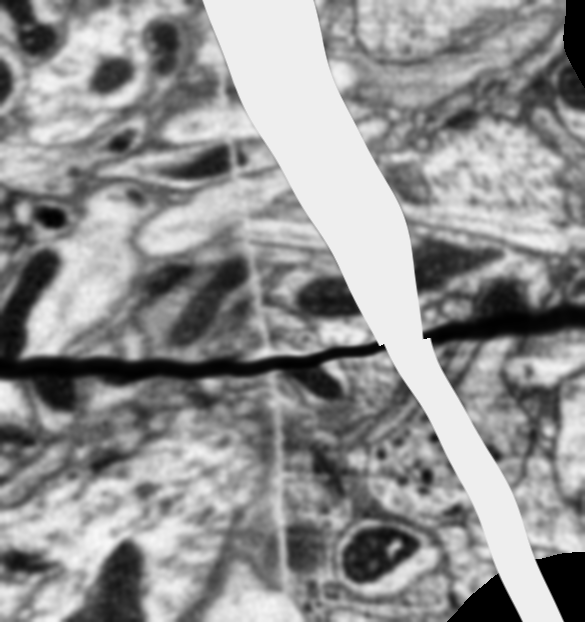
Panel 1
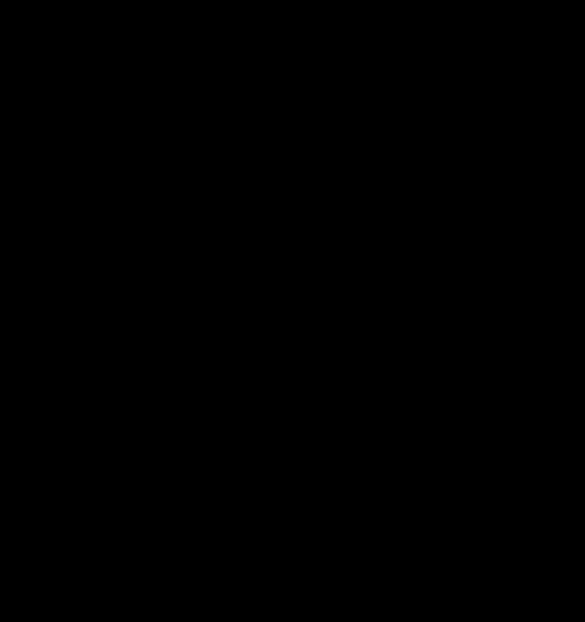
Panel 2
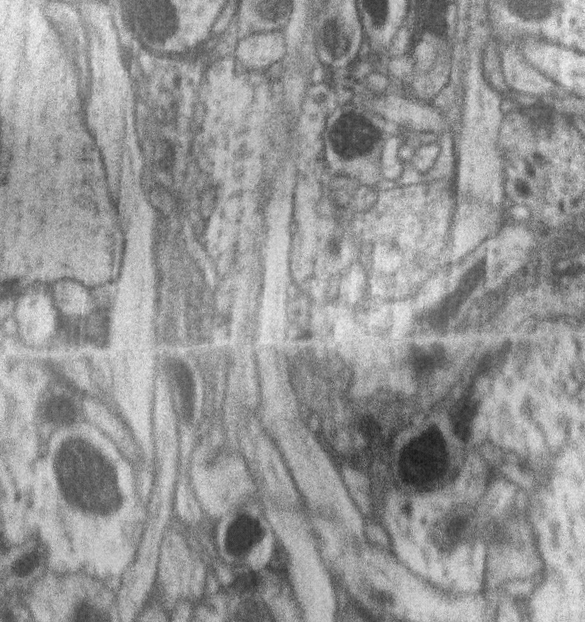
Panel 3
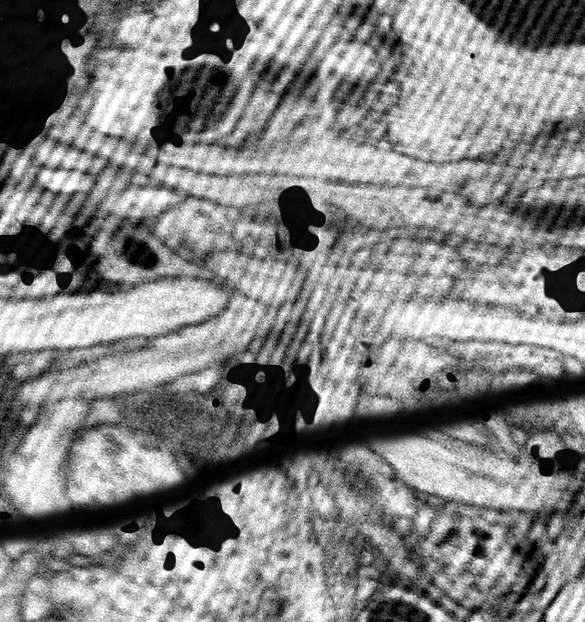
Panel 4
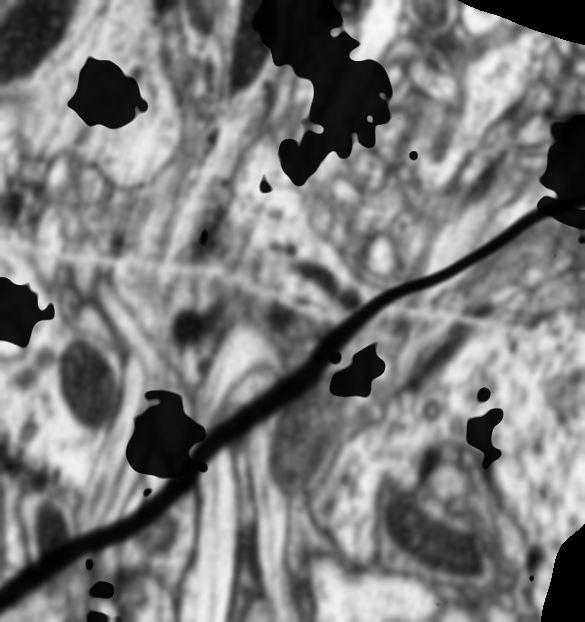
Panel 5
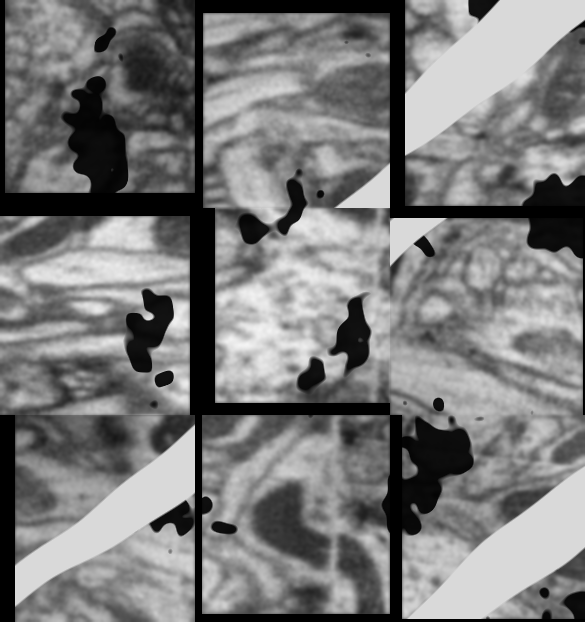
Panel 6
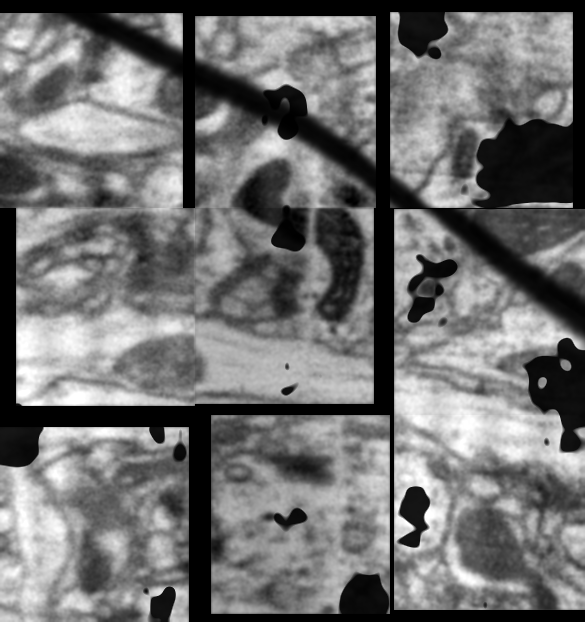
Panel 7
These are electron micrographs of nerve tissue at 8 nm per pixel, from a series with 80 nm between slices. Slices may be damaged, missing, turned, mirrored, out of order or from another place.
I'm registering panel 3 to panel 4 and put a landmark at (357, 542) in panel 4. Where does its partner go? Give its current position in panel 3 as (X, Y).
(558, 270)

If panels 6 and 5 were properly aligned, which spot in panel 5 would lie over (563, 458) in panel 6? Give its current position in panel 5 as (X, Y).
(205, 27)

